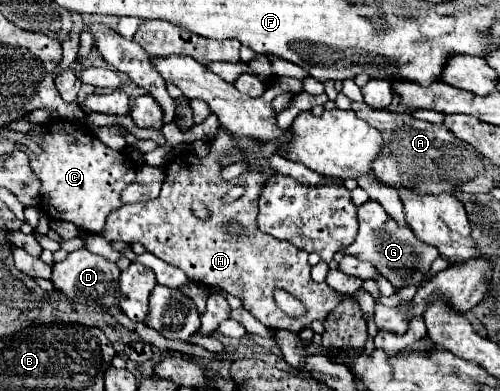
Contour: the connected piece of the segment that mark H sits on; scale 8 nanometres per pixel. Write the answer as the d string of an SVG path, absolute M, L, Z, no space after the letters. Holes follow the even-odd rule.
M220 129L216 137L210 141L210 155L198 157L194 153L176 155L166 173L172 173L170 179L164 181L160 195L148 203L122 205L112 215L108 215L104 231L100 233L106 241L124 241L134 243L140 241L150 253L160 257L162 261L182 269L190 281L202 283L206 287L220 287L228 295L242 299L242 307L250 311L262 325L272 329L290 329L300 333L312 321L324 321L328 313L334 311L338 301L344 299L342 293L334 291L326 283L316 283L310 277L308 253L300 251L288 241L280 241L272 235L264 235L256 225L258 215L258 195L260 185L266 181L266 173L260 169L250 169L244 175L236 177L234 183L226 183L220 177L218 159L228 153L242 153L244 149L228 137L226 129ZM242 185L244 195L224 205L220 195L224 195L230 187ZM194 201L206 203L210 209L210 219L200 221L194 217L190 205ZM224 223L240 223L244 235L228 235L224 231ZM284 289L304 303L306 313L302 317L288 317L274 301L274 291Z

